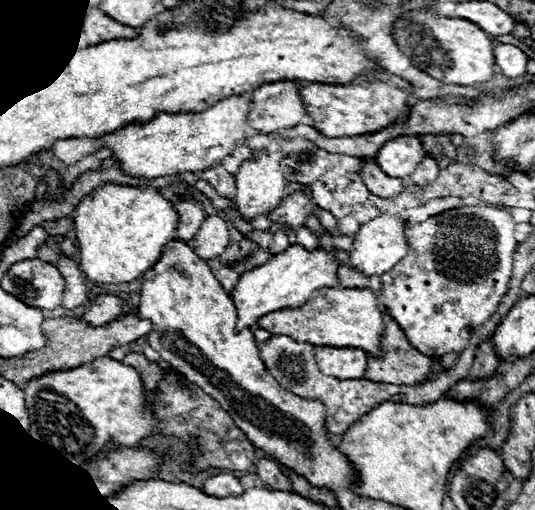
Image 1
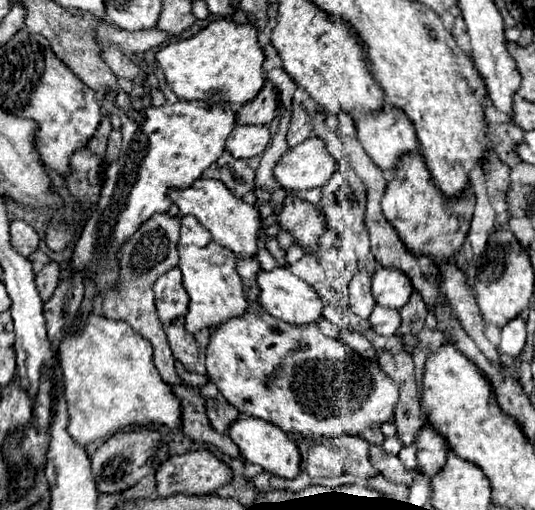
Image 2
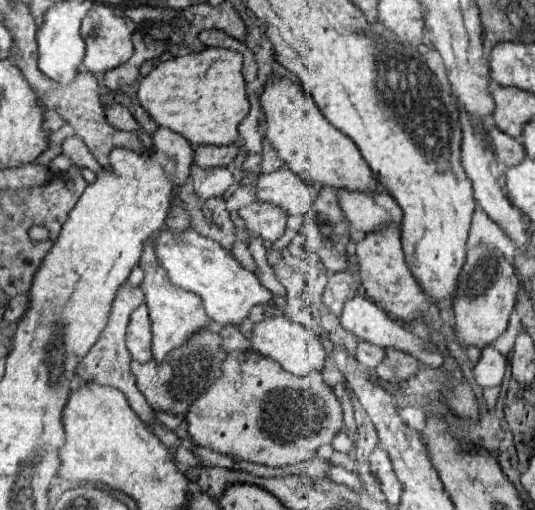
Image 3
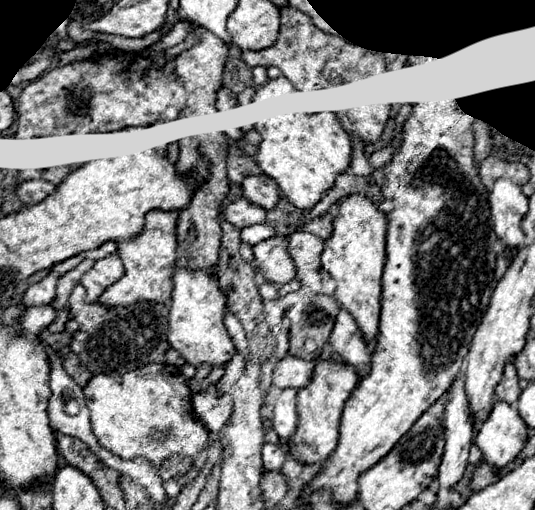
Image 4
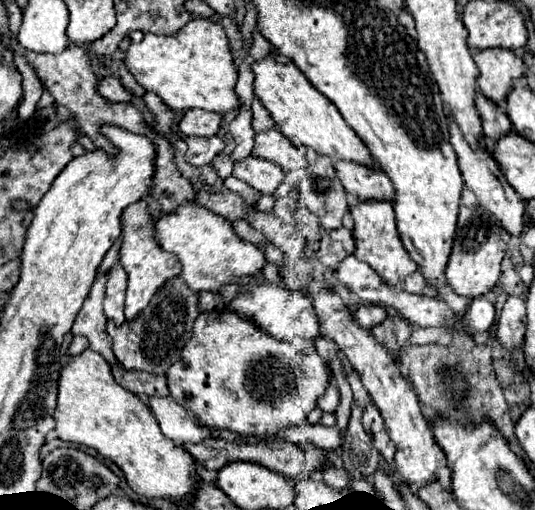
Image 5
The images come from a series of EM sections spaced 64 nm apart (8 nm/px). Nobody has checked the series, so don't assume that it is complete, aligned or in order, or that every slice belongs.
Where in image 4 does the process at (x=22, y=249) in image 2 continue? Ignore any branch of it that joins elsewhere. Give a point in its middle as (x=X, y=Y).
(x=0, y=113)

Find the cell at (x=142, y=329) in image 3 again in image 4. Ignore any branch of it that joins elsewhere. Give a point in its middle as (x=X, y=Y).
(x=107, y=271)

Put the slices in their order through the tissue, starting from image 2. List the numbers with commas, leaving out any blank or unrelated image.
2, 1, 3, 5, 4

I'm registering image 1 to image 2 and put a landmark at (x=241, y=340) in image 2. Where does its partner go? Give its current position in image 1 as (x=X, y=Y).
(x=409, y=309)

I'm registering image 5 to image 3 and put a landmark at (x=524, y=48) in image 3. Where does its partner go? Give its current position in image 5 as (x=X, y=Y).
(x=496, y=5)

